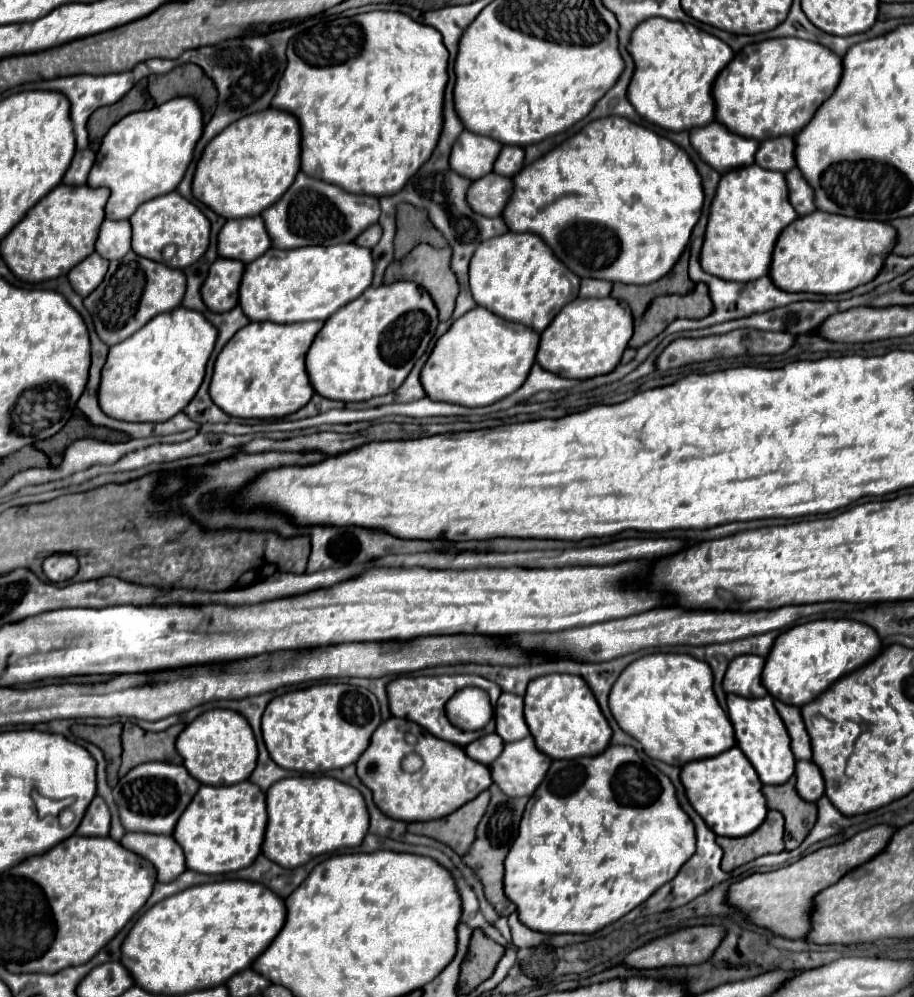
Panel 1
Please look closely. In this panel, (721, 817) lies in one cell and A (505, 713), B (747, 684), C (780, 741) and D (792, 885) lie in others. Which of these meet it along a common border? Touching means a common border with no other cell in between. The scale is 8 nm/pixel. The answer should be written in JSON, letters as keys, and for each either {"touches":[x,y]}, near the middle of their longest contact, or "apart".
{"A":"apart","B":"apart","C":{"touches":[750,763]},"D":"apart"}

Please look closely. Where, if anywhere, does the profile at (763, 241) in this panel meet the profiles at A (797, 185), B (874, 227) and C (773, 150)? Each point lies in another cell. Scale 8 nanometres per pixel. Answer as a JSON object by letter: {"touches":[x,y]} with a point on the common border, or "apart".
{"A":{"touches":[788,196]},"B":{"touches":[776,242]},"C":{"touches":[769,169]}}

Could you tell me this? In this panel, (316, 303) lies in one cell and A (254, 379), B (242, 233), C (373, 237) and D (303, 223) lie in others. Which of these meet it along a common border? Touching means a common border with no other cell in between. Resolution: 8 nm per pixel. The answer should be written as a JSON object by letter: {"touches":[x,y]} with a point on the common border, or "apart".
{"A":{"touches":[287,323]},"B":{"touches":[259,256]},"C":{"touches":[362,246]},"D":{"touches":[312,244]}}

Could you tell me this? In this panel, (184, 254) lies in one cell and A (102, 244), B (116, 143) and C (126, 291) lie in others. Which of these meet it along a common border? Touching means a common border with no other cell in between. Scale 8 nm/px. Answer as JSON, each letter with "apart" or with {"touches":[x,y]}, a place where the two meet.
{"A":{"touches":[131,233]},"B":{"touches":[149,201]},"C":{"touches":[156,260]}}

